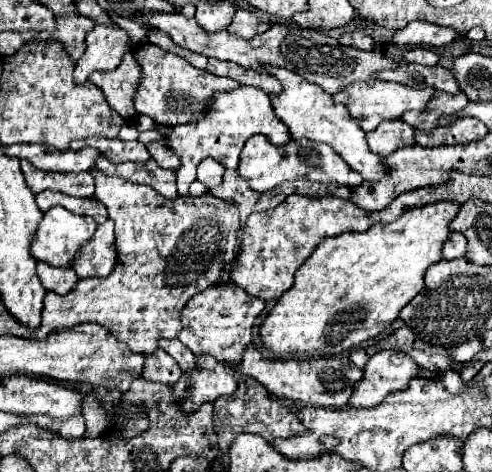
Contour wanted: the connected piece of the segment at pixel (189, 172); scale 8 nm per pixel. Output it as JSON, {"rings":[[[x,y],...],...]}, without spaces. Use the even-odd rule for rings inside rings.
{"rings":[[[241,86],[231,92],[217,92],[217,96],[213,96],[209,108],[205,112],[201,112],[199,116],[195,116],[191,122],[177,124],[177,126],[161,124],[157,128],[157,132],[165,138],[167,146],[173,152],[177,152],[177,156],[181,156],[183,166],[177,170],[179,194],[189,192],[189,184],[193,182],[193,172],[197,170],[201,160],[213,158],[219,164],[223,164],[225,168],[237,170],[239,154],[251,136],[255,136],[255,134],[269,136],[269,140],[277,146],[287,144],[291,138],[285,124],[281,124],[281,120],[277,120],[275,112],[269,104],[269,96],[261,88],[253,88],[253,86]]]}

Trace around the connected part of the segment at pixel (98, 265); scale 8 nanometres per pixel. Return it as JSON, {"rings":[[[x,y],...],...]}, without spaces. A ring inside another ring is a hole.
{"rings":[[[107,220],[99,224],[95,236],[79,248],[77,256],[71,262],[71,268],[75,270],[77,278],[89,278],[89,276],[105,278],[115,268],[115,260],[117,250],[113,238],[113,220]]]}

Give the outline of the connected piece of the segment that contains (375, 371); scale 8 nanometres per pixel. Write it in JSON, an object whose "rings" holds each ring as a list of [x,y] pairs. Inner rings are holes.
{"rings":[[[381,350],[363,368],[363,378],[355,386],[349,406],[375,406],[387,394],[409,388],[409,380],[415,378],[419,366],[401,352]]]}

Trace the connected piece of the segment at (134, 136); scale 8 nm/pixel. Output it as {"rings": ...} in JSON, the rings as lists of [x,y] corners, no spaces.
{"rings":[[[125,122],[119,132],[118,137],[123,141],[133,141],[137,140],[139,136],[139,131],[136,126],[130,122]]]}

